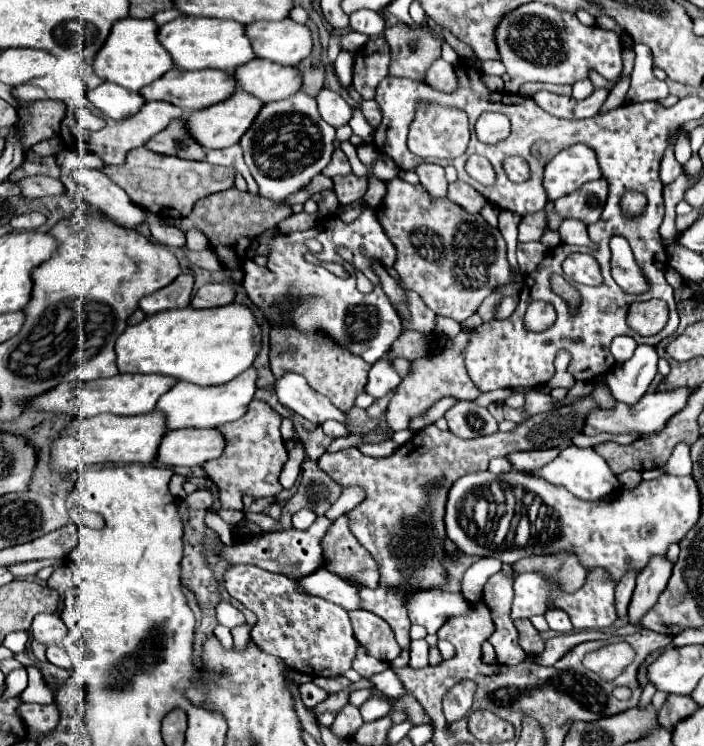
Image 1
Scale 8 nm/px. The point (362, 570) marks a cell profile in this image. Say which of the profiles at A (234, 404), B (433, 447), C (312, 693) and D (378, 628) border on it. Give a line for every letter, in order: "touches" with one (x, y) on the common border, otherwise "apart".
A: apart
B: touches (367, 551)
C: apart
D: apart

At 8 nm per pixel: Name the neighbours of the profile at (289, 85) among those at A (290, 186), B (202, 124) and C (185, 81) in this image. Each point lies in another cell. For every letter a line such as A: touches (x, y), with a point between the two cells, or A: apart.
A: touches (282, 98)
B: touches (251, 94)
C: touches (234, 79)

